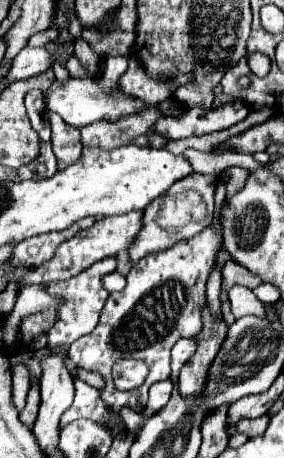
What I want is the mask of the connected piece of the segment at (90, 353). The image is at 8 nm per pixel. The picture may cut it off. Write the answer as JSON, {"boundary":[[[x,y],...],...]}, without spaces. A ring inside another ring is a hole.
{"boundary":[[[220,221],[216,227],[210,225],[192,239],[180,241],[166,251],[148,255],[146,259],[134,263],[130,273],[126,275],[126,289],[108,297],[96,329],[76,339],[76,343],[72,343],[72,347],[68,349],[70,355],[74,351],[70,359],[78,367],[98,371],[104,377],[104,395],[108,399],[112,397],[110,393],[116,395],[116,405],[108,405],[114,415],[120,415],[120,409],[126,405],[140,413],[146,407],[150,385],[170,377],[170,351],[174,343],[200,331],[200,313],[206,301],[206,281],[212,267],[216,267],[218,249],[222,249]],[[122,355],[136,355],[138,359],[144,359],[150,369],[144,385],[134,391],[118,391],[112,381],[112,365]]]}

